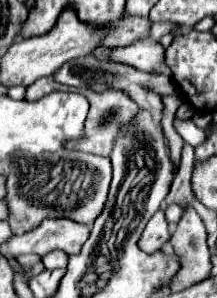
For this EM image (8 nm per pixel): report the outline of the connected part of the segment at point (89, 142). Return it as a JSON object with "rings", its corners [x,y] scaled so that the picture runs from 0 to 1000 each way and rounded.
{"rings":[[[415,299],[359,305],[415,346],[396,399],[396,453],[369,473],[313,480],[323,500],[406,507],[433,520],[507,520],[535,446],[636,379],[636,352],[553,305],[442,312]]]}

